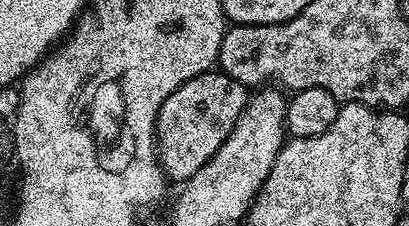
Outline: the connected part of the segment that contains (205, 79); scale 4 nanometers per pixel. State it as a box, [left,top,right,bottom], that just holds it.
[156,70,249,182]

